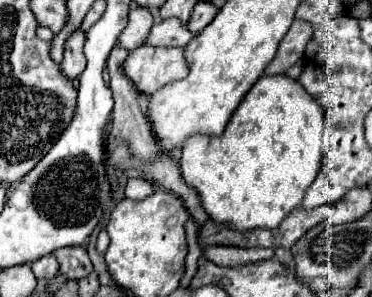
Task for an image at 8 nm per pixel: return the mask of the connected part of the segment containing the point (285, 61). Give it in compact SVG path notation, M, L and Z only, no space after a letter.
M295 19L289 27L289 33L283 37L283 41L279 45L275 59L265 69L265 75L285 73L293 63L297 63L303 57L305 45L309 43L311 35L313 35L311 23L307 23L303 19Z

